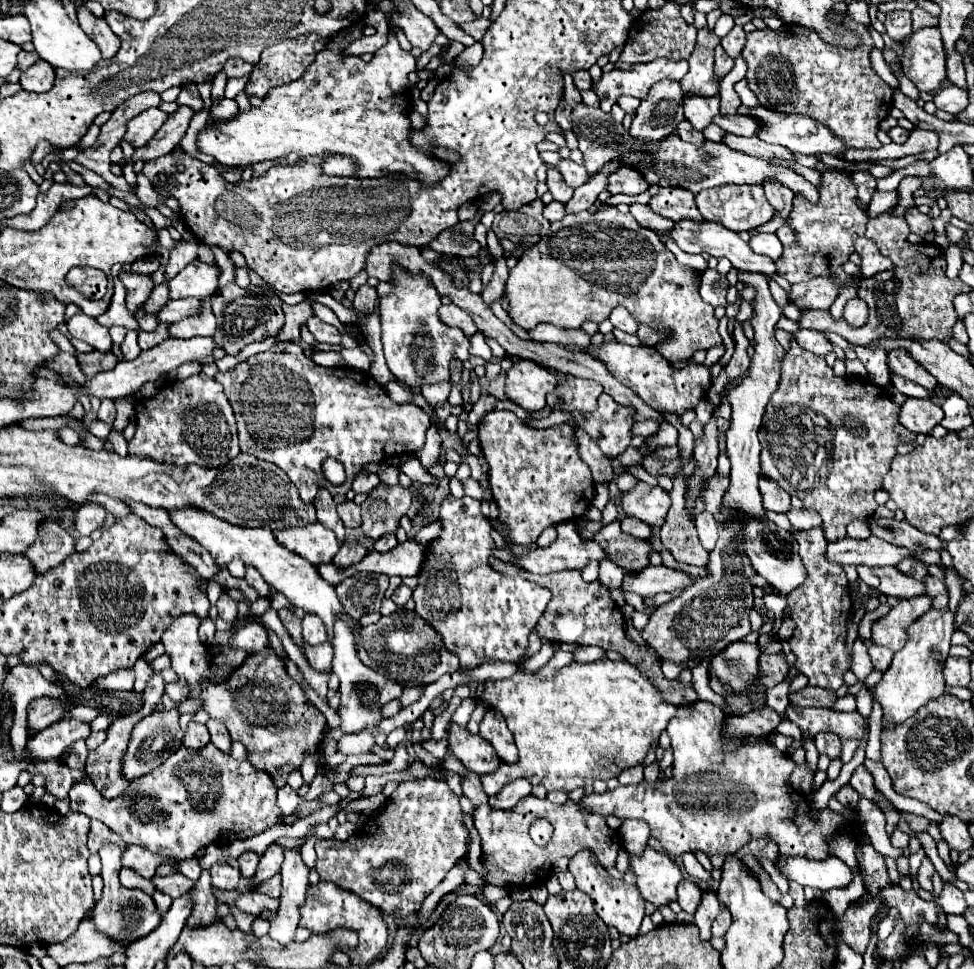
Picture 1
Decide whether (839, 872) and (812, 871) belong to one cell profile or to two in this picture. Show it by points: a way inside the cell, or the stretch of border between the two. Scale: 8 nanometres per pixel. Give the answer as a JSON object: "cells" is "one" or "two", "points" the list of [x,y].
{"cells":"one","points":[[825,874]]}

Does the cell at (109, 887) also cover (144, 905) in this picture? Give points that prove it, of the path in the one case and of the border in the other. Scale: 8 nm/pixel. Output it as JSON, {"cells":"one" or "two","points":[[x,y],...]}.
{"cells":"one","points":[[123,901]]}

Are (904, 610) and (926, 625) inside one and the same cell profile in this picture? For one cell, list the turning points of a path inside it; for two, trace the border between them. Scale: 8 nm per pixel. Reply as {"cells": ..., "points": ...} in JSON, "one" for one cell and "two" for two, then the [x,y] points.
{"cells":"two","points":[[895,653],[902,650],[909,640],[908,629],[910,624],[915,623],[920,616],[925,615],[931,607]]}

